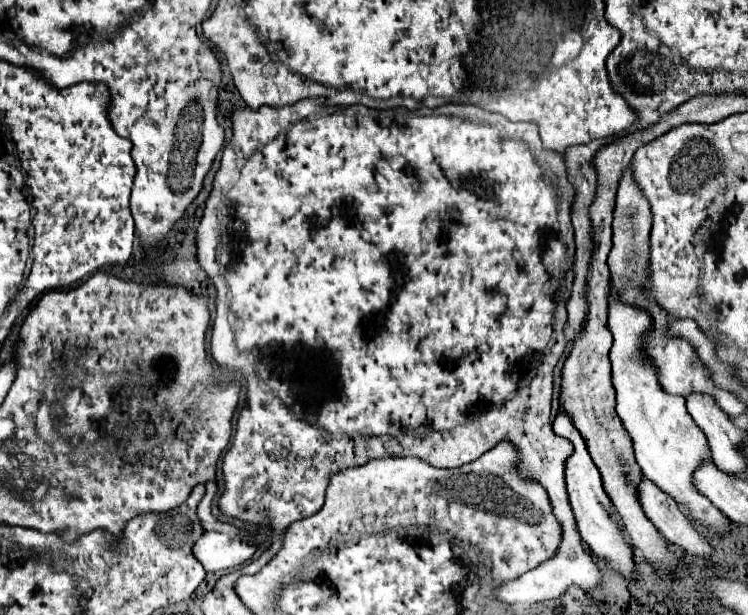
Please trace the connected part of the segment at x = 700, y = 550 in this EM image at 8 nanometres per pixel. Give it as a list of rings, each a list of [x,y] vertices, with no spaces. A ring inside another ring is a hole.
[[[647,478],[639,482],[639,500],[645,516],[671,544],[681,546],[687,554],[697,558],[709,558],[713,554],[707,538],[691,526],[689,518],[685,518],[675,500],[671,500]]]

